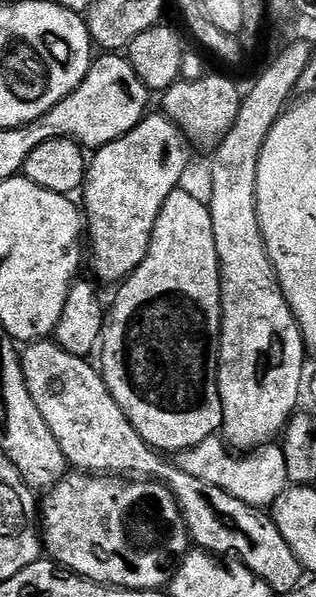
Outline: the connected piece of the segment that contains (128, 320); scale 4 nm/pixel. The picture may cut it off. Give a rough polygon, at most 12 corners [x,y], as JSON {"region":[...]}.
{"region":[[166,197],[99,370],[160,453],[223,428],[208,205]]}

